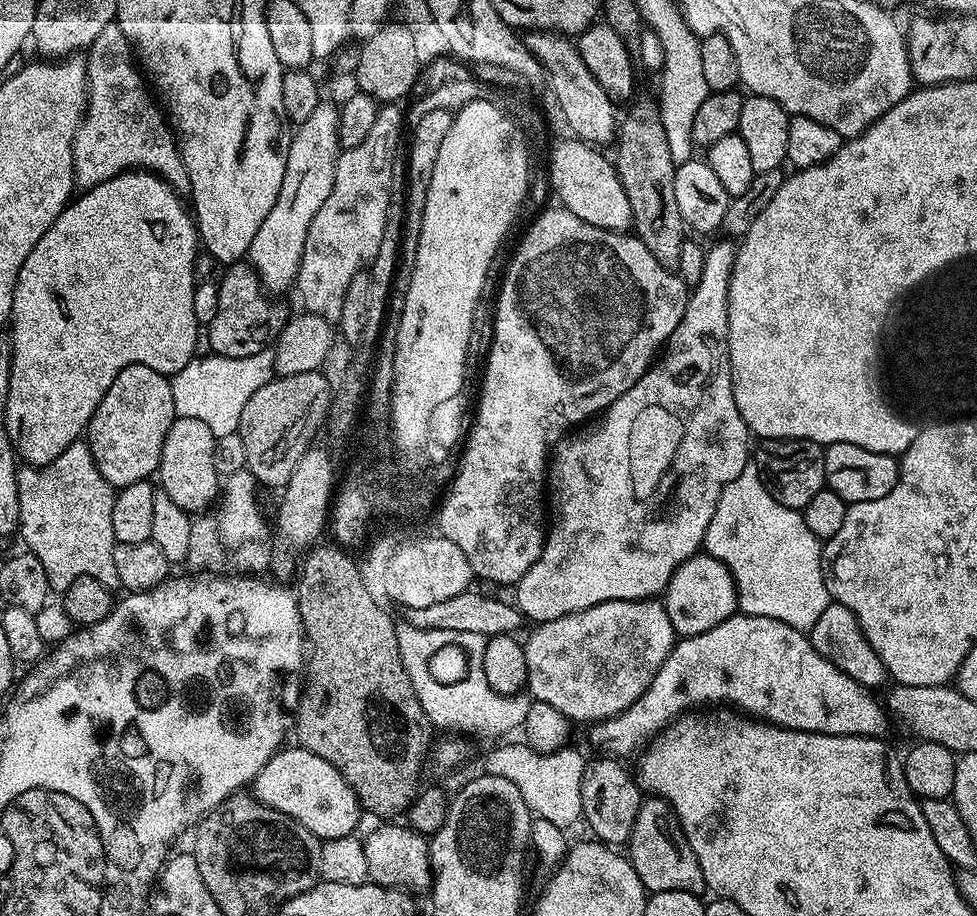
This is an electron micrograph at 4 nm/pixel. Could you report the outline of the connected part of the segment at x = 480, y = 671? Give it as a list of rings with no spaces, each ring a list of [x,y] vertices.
[[[411,622],[405,624],[405,628],[403,625],[398,631],[398,646],[400,647],[400,653],[402,654],[402,662],[406,666],[408,677],[416,691],[418,702],[422,706],[422,710],[428,715],[429,724],[435,726],[437,729],[457,728],[460,732],[473,732],[476,736],[500,736],[496,738],[507,737],[504,736],[507,732],[512,732],[515,728],[517,731],[517,729],[523,725],[526,714],[528,713],[528,705],[530,703],[527,695],[504,695],[496,692],[496,698],[494,698],[494,700],[488,700],[490,694],[488,694],[486,690],[474,690],[474,684],[476,684],[478,680],[480,680],[480,682],[487,681],[486,670],[483,669],[483,662],[472,662],[472,664],[470,664],[470,666],[472,666],[472,670],[470,670],[470,688],[468,688],[468,676],[466,676],[466,674],[464,674],[466,684],[454,686],[454,688],[442,688],[442,686],[438,686],[438,684],[434,684],[434,682],[430,684],[428,680],[424,680],[424,670],[430,668],[430,662],[434,660],[436,654],[442,654],[442,656],[444,656],[444,652],[438,652],[438,644],[436,644],[436,642],[434,642],[434,644],[430,644],[430,642],[428,642],[428,644],[422,642],[422,628],[417,628],[416,625]]]

